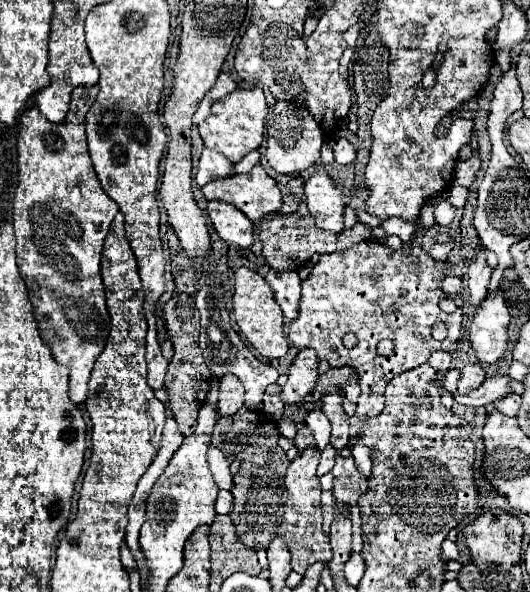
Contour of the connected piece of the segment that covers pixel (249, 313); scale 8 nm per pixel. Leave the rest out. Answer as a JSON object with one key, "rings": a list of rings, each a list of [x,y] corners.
{"rings":[[[238,268],[234,272],[234,318],[240,328],[240,332],[246,336],[246,340],[264,356],[264,358],[282,358],[288,352],[288,340],[284,336],[284,316],[274,300],[272,290],[266,286],[264,278],[250,270],[250,268]]]}

